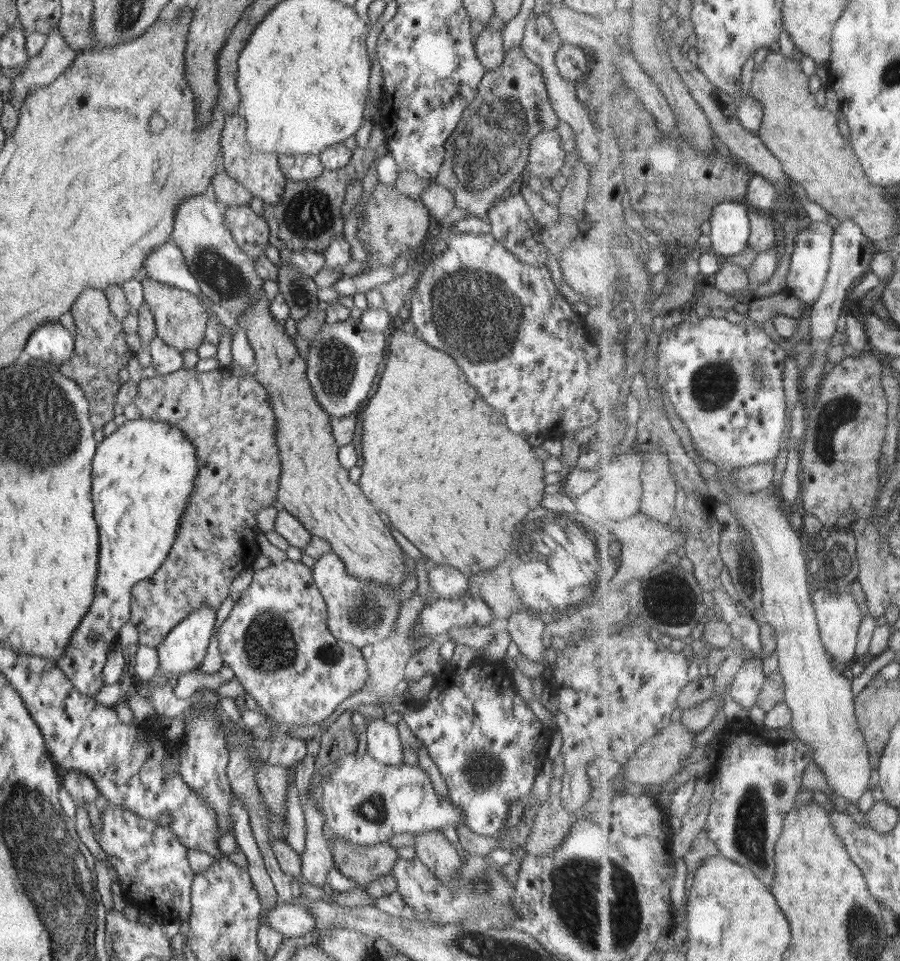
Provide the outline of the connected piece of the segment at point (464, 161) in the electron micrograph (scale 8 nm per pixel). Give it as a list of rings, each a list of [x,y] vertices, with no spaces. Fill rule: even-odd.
[[[510,48],[505,52],[503,64],[494,71],[487,71],[482,77],[478,94],[462,113],[458,126],[446,140],[445,159],[433,181],[446,186],[455,199],[455,206],[462,209],[466,217],[476,216],[485,220],[488,218],[488,209],[502,200],[506,193],[528,182],[530,172],[526,162],[530,140],[546,129],[556,129],[559,124],[560,120],[552,108],[540,66],[534,65],[520,48]],[[524,102],[528,102],[526,120],[522,106],[518,106]]]

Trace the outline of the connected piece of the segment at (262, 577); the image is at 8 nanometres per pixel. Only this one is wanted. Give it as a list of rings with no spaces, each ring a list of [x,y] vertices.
[[[286,559],[284,562],[272,563],[267,568],[255,571],[251,584],[242,592],[240,599],[235,602],[228,617],[217,630],[216,636],[222,660],[234,671],[234,676],[244,686],[245,692],[250,694],[256,700],[258,706],[274,721],[304,725],[320,723],[326,720],[331,714],[334,714],[334,710],[336,710],[338,704],[342,704],[348,696],[352,696],[355,692],[362,690],[367,684],[367,661],[362,656],[362,652],[360,652],[358,646],[354,646],[348,642],[342,642],[342,640],[339,640],[330,632],[326,609],[326,603],[313,579],[312,569],[304,565],[301,561],[294,562],[294,560]]]

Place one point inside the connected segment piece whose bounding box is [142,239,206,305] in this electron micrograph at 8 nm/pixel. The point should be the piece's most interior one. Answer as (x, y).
(166, 263)

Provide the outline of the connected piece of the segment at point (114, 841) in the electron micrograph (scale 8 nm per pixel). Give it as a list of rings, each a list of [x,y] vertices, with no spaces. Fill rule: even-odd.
[[[110,801],[100,820],[102,826],[99,832],[94,831],[94,836],[116,872],[128,904],[138,905],[138,910],[156,910],[166,920],[189,919],[191,886],[196,875],[188,862],[188,847],[180,842],[172,829],[144,819],[134,811]]]

